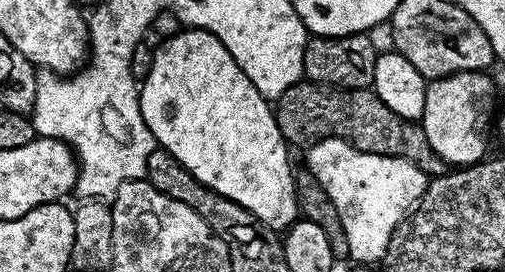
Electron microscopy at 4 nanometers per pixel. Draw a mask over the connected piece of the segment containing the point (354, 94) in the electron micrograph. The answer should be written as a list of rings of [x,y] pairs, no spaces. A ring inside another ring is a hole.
[[[298,83],[276,98],[275,112],[279,131],[290,146],[308,147],[316,141],[337,137],[364,153],[407,159],[413,165],[418,165],[430,178],[442,176],[446,172],[445,160],[433,153],[420,124],[395,115],[395,111],[391,111],[391,107],[387,107],[387,103],[383,103],[383,99],[379,99],[372,88],[338,89],[328,85]]]

